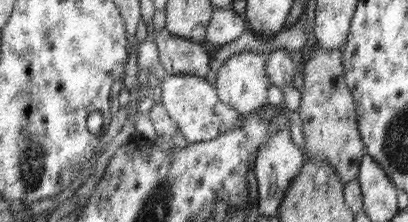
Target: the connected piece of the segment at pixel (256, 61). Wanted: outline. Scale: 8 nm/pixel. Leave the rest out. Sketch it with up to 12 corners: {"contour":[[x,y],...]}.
{"contour":[[238,53],[218,73],[218,96],[238,114],[268,105],[266,56]]}

